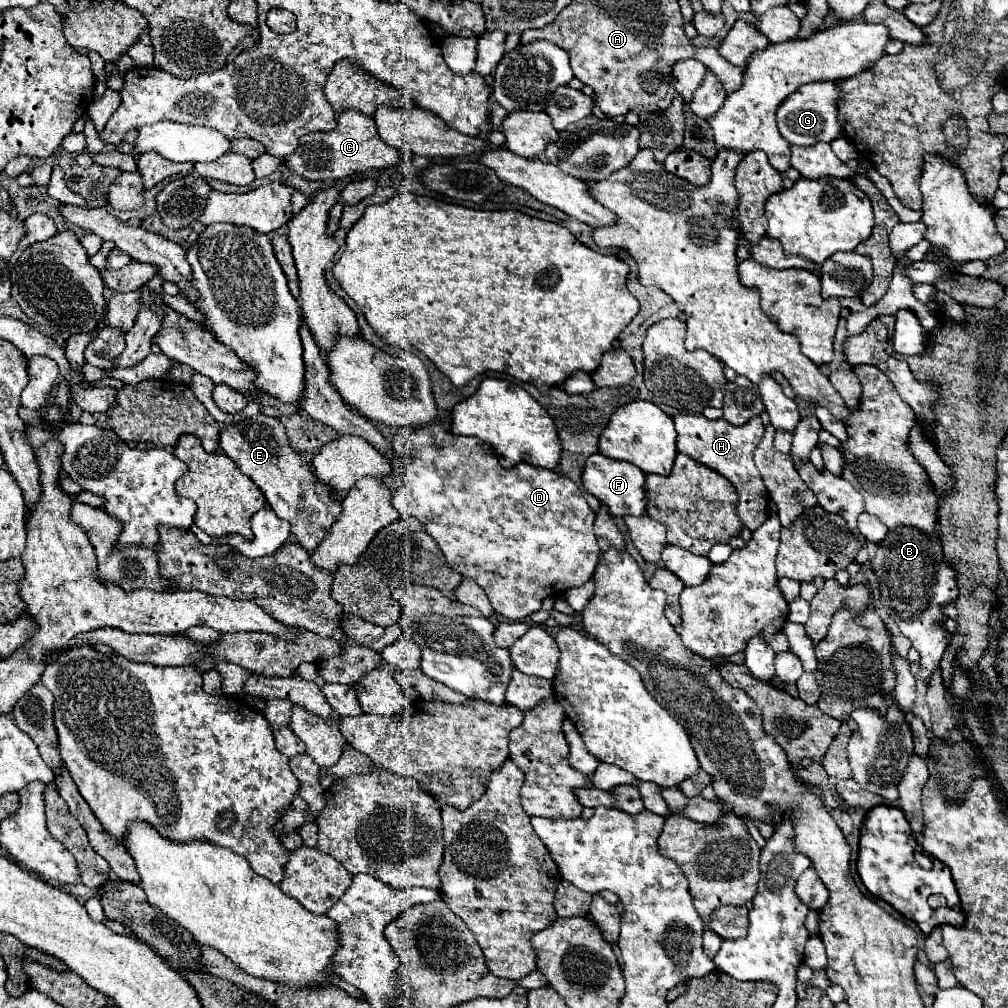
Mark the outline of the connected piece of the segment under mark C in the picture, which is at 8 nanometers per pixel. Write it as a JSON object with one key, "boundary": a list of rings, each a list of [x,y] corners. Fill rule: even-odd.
{"boundary":[[[346,110],[338,116],[338,126],[330,132],[312,132],[300,138],[300,146],[294,156],[286,158],[286,164],[296,174],[308,180],[346,180],[364,170],[380,170],[396,166],[404,154],[388,146],[376,128],[372,116],[358,110]]]}

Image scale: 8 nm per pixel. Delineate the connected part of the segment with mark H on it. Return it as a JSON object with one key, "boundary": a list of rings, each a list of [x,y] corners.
{"boundary":[[[678,414],[678,416],[674,416],[674,426],[678,432],[678,440],[676,440],[678,452],[706,464],[708,468],[726,476],[734,484],[734,488],[738,492],[738,504],[736,504],[738,516],[740,516],[742,524],[754,532],[768,518],[766,486],[752,460],[752,454],[764,436],[762,420],[752,418],[750,422],[746,422],[742,426],[732,426],[726,420],[710,420],[706,416]]]}

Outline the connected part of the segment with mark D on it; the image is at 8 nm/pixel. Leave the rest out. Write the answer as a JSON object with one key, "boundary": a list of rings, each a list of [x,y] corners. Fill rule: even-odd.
{"boundary":[[[430,424],[426,428],[416,428],[406,438],[406,448],[410,450],[412,462],[406,466],[402,486],[394,492],[394,500],[392,502],[394,502],[396,510],[400,512],[402,518],[418,518],[424,524],[426,532],[432,534],[432,538],[436,540],[438,548],[446,556],[446,562],[450,564],[450,568],[454,568],[456,572],[460,572],[466,578],[472,578],[478,586],[482,586],[482,590],[488,594],[488,598],[490,598],[492,608],[494,608],[496,614],[504,616],[506,620],[520,622],[520,620],[528,618],[532,612],[540,610],[544,598],[550,598],[550,596],[560,598],[562,592],[566,592],[566,590],[570,590],[574,586],[582,586],[584,582],[590,580],[590,576],[594,572],[594,566],[598,564],[598,558],[600,558],[598,542],[596,542],[594,532],[592,532],[592,522],[594,522],[596,514],[590,510],[588,502],[584,500],[582,490],[570,478],[558,474],[556,470],[538,468],[538,466],[532,466],[528,462],[520,462],[514,468],[506,470],[506,468],[498,466],[498,460],[494,460],[494,454],[490,454],[490,450],[486,446],[478,444],[476,438],[472,438],[472,436],[452,436],[452,432],[446,432],[438,424]]]}

